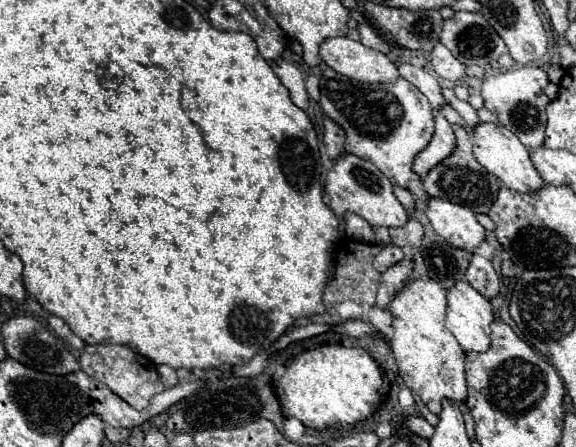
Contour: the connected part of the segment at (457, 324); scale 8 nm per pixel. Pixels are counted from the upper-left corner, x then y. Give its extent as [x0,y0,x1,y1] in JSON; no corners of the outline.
[446,282,494,352]

